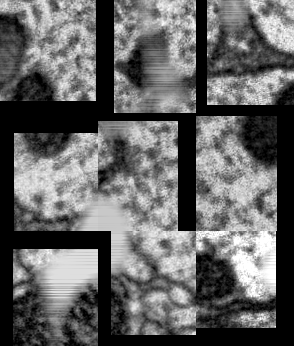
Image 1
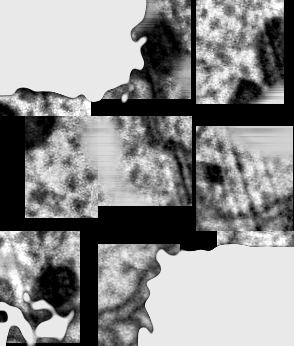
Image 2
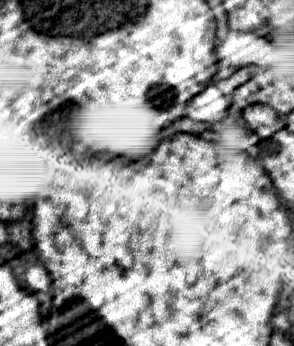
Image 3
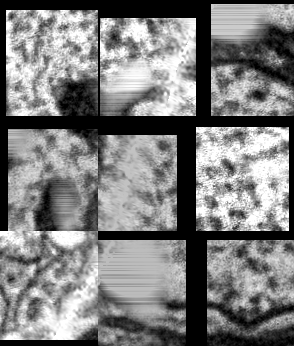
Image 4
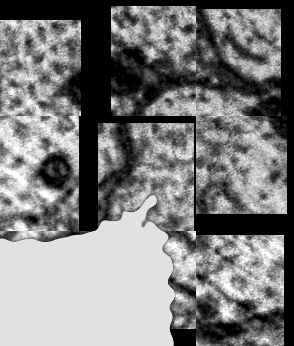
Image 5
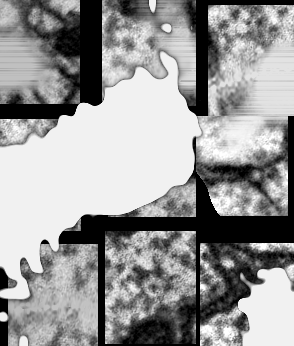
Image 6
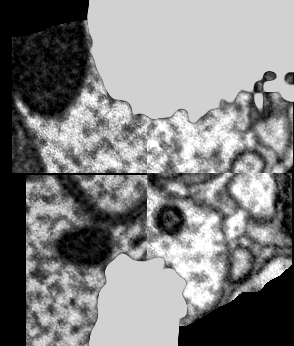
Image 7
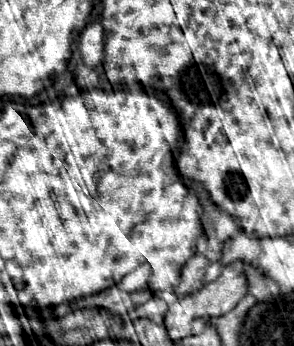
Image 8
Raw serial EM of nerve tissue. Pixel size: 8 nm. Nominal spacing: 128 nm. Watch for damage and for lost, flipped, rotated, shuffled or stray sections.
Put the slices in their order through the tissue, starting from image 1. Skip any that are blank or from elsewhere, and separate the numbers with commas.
1, 2, 7, 5, 8, 3, 6, 4

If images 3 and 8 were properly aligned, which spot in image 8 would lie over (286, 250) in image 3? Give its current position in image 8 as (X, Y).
(66, 288)

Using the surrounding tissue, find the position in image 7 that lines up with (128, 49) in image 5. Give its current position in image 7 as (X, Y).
(68, 257)

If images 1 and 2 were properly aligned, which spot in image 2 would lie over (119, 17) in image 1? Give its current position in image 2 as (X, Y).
(184, 3)

